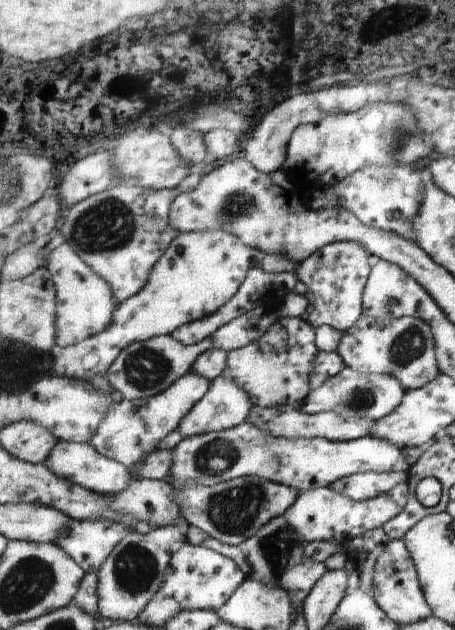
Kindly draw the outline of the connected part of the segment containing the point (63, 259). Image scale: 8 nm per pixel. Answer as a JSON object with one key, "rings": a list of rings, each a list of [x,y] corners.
{"rings":[[[55,227],[45,241],[45,257],[43,266],[50,272],[56,287],[56,343],[55,346],[74,346],[91,335],[102,333],[114,321],[114,313],[119,301],[114,299],[112,287],[94,269],[66,243]]]}

